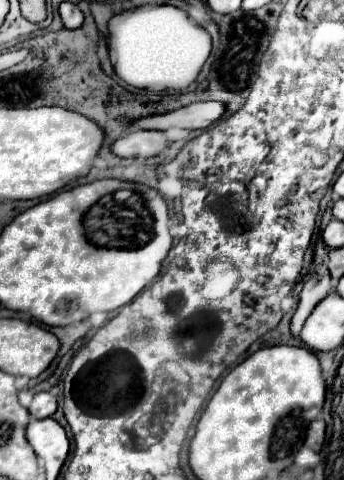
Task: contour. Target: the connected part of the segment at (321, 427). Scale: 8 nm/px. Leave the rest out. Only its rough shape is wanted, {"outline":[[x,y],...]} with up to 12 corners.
{"outline":[[317,419],[307,429],[305,447],[321,451],[325,421]]}

